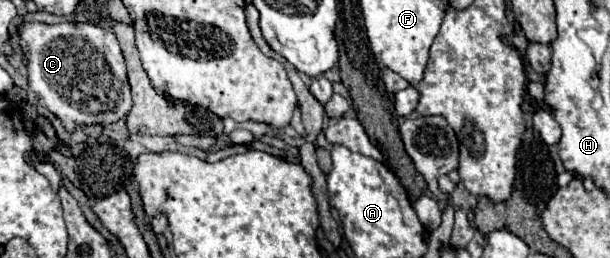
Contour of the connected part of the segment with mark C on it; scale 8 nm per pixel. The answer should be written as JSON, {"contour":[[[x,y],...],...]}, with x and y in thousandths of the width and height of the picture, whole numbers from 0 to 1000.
{"contour":[[[46,81],[30,97],[33,136],[33,221],[46,275],[43,306],[49,345],[59,360],[69,415],[75,415],[111,516],[118,516],[128,484],[177,484],[190,477],[210,446],[216,415],[216,368],[207,298],[207,244],[200,221],[200,190],[184,120],[167,112],[148,89],[95,89],[75,97],[62,81]]]}

